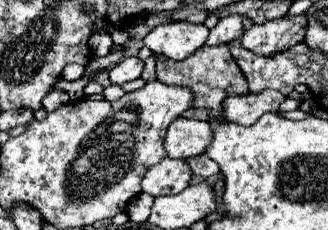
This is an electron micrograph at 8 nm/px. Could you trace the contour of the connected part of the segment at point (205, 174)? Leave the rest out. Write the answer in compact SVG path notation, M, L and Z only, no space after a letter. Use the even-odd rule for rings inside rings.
M199 154L195 158L189 158L187 162L189 162L193 174L199 176L199 178L203 178L203 180L211 180L211 178L215 178L219 174L217 164L213 160L209 160L205 154Z

